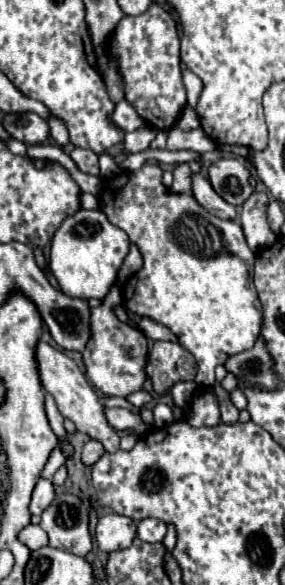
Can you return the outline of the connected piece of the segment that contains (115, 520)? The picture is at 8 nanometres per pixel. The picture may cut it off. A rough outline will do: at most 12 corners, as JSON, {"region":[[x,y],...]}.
{"region":[[108,513],[98,519],[96,541],[106,553],[126,549],[136,521]]}

